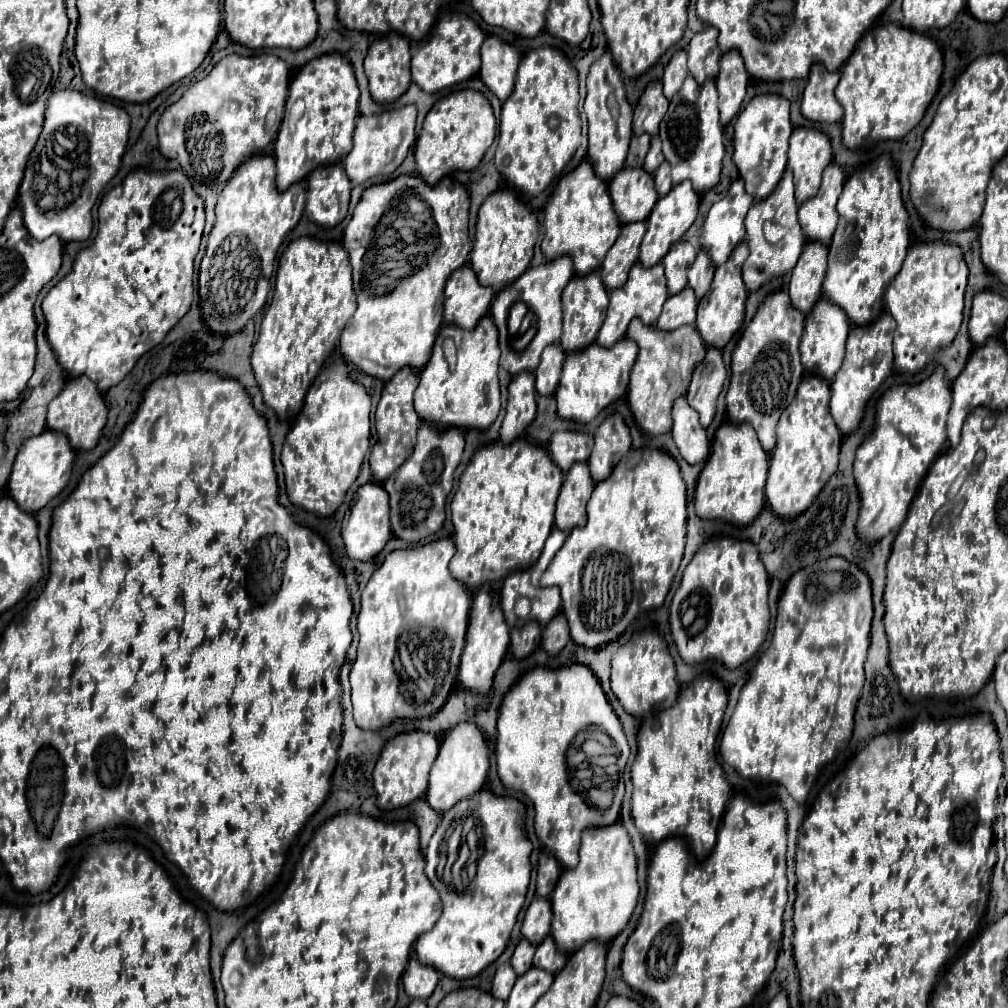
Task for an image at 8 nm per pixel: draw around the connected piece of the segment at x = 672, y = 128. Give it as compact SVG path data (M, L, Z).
M692 77L684 81L684 87L670 101L658 135L662 139L664 157L672 165L674 185L690 179L700 195L718 185L724 157L724 135L718 119L718 93L712 79L708 79L704 85L698 85Z

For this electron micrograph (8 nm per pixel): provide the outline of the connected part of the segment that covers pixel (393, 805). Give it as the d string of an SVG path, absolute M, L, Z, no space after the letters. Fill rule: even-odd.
M414 731L414 733L402 733L386 743L376 767L374 767L374 789L376 789L376 805L384 811L398 809L404 805L410 805L412 801L424 797L428 787L428 775L430 769L438 757L440 743L436 735Z

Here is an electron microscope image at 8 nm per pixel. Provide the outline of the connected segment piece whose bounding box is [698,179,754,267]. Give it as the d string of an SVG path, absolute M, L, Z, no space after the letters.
M736 179L732 183L732 187L728 189L726 197L716 201L712 205L712 209L708 211L706 215L706 221L702 225L702 233L698 237L698 243L700 243L700 249L706 249L706 253L710 255L712 263L718 267L720 263L724 263L724 259L728 259L728 255L732 253L732 249L742 243L746 239L746 231L744 231L744 217L748 213L748 207L754 203L754 197L746 193L744 189L744 181L742 179Z

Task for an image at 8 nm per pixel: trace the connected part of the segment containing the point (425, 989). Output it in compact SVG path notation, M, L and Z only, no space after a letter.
M410 959L404 975L402 985L408 997L412 999L428 999L440 981L440 973L434 967L420 965L418 959Z

